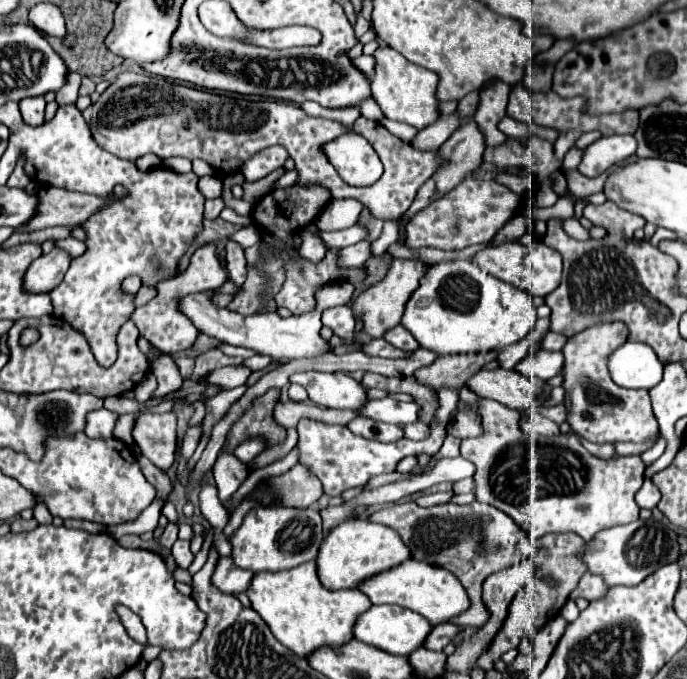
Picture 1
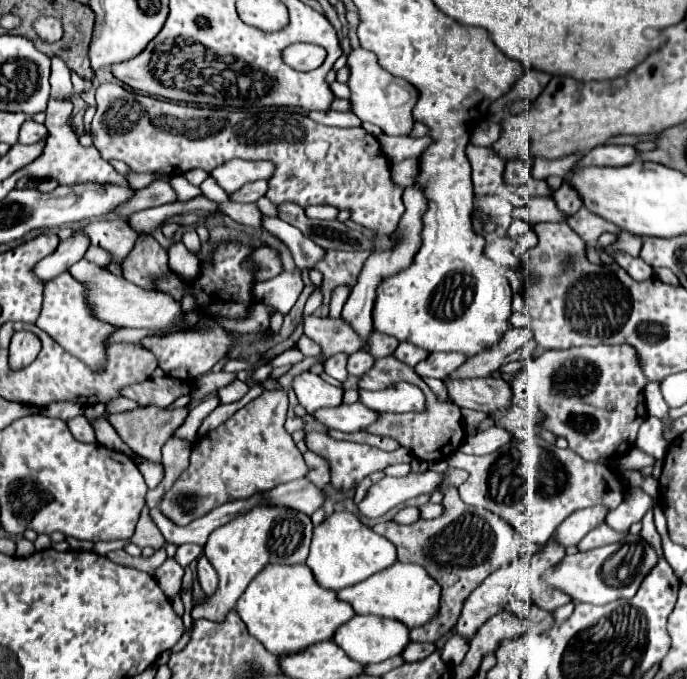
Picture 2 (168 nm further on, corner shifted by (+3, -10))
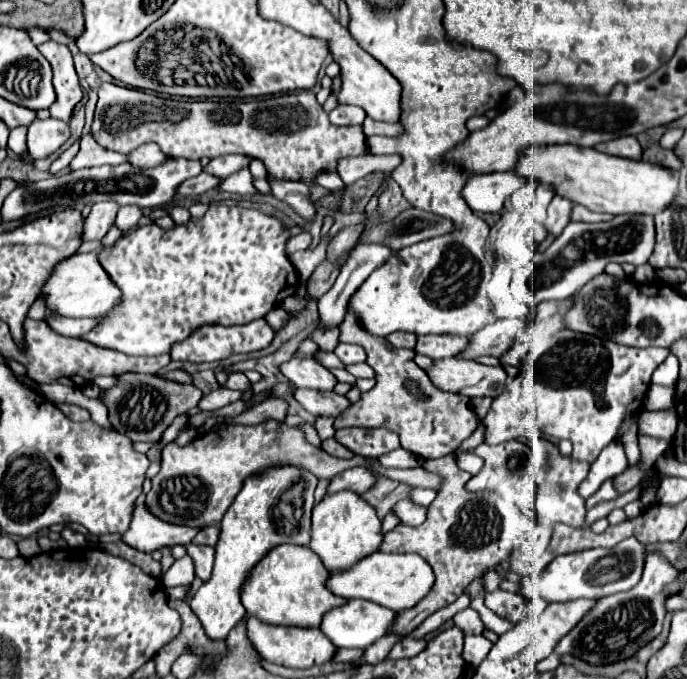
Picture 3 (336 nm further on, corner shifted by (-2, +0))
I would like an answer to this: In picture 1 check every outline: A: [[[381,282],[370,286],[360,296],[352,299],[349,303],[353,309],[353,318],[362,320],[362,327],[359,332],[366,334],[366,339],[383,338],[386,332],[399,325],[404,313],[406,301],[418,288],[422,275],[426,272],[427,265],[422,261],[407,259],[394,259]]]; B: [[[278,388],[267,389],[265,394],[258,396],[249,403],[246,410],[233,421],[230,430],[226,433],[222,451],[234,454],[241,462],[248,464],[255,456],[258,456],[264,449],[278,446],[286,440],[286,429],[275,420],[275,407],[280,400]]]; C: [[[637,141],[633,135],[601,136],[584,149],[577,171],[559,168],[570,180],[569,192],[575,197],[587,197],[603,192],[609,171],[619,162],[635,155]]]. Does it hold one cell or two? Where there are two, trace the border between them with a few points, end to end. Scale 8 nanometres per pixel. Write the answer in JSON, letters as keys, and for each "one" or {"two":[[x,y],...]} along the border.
{"A":"one","B":{"two":[[265,448],[261,440],[255,437],[246,439],[239,444],[234,449],[234,453]]},"C":{"two":[[608,171],[603,171],[593,177],[584,176],[576,172]]}}

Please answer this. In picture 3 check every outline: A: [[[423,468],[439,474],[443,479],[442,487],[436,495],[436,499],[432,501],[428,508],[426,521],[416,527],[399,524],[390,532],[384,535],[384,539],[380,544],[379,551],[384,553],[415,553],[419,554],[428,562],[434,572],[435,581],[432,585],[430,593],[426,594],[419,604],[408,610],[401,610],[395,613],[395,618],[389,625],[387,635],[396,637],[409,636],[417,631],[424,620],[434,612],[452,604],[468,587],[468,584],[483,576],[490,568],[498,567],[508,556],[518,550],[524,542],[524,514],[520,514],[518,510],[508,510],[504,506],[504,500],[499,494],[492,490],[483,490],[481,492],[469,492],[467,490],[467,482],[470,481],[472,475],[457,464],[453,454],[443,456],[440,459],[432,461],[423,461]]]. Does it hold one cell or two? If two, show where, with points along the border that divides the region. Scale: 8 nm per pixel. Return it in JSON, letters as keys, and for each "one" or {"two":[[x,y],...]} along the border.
{"A":"one"}

